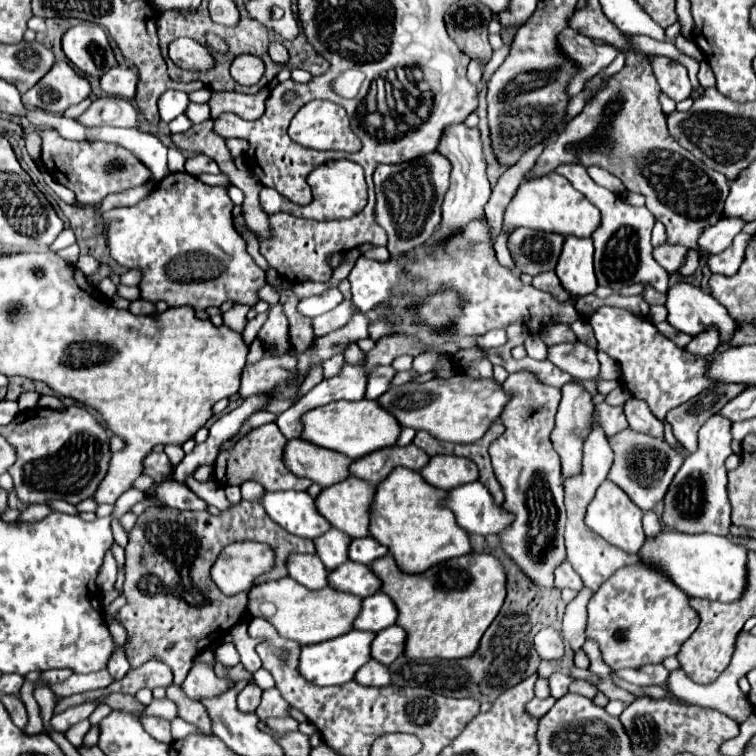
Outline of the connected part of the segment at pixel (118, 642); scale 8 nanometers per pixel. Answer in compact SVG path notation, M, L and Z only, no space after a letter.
M111 620L111 622L109 622L109 630L111 630L111 636L113 636L115 648L123 646L123 644L125 644L125 640L127 640L127 632L125 632L125 628L123 628L117 620Z

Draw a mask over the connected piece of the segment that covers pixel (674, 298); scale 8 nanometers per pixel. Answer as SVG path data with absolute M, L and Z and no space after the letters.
M677 284L667 292L667 322L691 336L697 336L707 326L719 328L719 344L727 344L735 334L735 320L709 294L691 284Z

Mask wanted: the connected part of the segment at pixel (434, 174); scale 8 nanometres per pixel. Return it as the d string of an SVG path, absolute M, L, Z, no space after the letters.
M441 154L423 156L405 164L379 164L373 174L375 184L375 222L387 232L389 256L399 256L421 246L439 226L439 204L449 188L451 164Z

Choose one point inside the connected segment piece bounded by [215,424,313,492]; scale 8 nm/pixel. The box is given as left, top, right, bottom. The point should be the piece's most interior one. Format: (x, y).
(258, 456)

